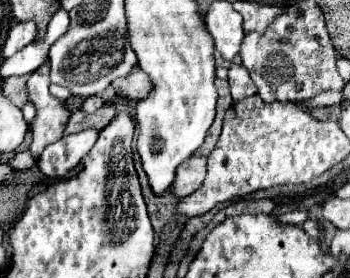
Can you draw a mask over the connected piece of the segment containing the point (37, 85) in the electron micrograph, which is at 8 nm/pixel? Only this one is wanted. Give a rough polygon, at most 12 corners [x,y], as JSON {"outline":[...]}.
{"outline":[[42,64],[28,80],[38,114],[30,152],[38,158],[62,138],[70,112],[52,98]]}

